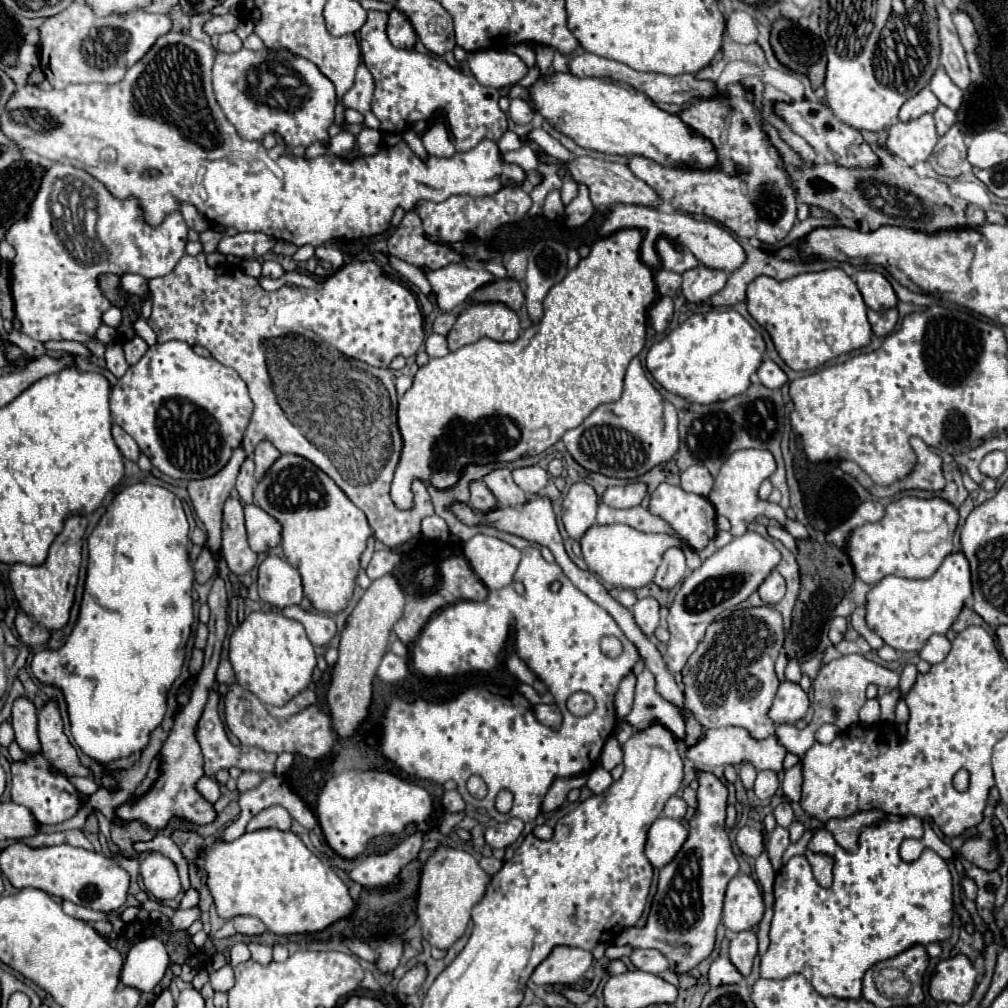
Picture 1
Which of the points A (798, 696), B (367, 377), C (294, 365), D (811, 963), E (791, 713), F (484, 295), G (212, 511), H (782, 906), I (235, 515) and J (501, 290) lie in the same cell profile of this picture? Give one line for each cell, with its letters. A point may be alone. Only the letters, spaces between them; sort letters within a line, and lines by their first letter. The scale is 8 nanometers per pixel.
A E
B C
D H
F J
G
I

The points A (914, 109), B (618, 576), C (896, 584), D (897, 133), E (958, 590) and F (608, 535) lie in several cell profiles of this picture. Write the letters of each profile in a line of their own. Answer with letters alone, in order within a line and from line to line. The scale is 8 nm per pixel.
A
B F
C E
D

